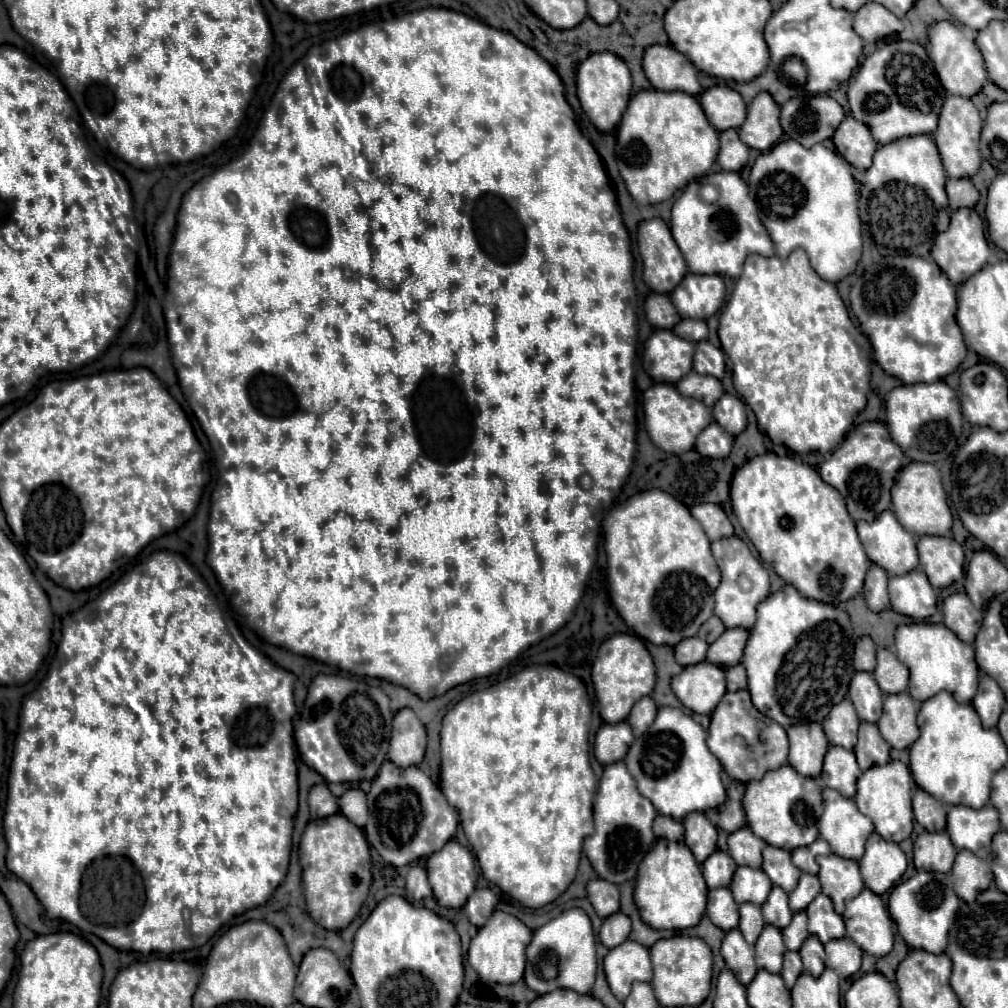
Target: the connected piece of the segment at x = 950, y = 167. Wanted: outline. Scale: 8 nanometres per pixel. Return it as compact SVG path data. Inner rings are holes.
M949 95L941 107L939 115L939 127L935 131L935 145L939 149L939 155L943 159L945 171L953 179L961 177L973 177L981 167L981 155L979 155L979 135L981 135L981 115L979 109L971 103L967 97Z

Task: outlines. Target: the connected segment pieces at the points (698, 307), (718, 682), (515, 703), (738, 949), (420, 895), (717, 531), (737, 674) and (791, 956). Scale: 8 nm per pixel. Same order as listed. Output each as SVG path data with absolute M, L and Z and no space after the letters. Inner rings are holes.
M687 273L685 279L671 293L681 317L707 319L715 315L725 299L725 283L719 275L693 275Z
M707 661L685 667L671 683L679 701L699 713L711 715L719 699L725 695L725 671Z
M531 665L529 669L523 669L504 680L499 681L497 685L475 691L461 699L453 709L447 711L443 717L443 727L441 727L441 791L459 811L461 827L465 831L467 841L473 847L473 853L477 855L479 867L491 883L495 883L503 893L511 895L515 901L519 901L525 907L539 909L551 901L555 901L575 879L579 859L581 859L581 849L583 849L583 839L591 835L593 831L593 797L595 797L595 773L589 765L589 723L591 723L592 705L585 691L585 685L581 679L577 679L571 673L561 671L555 665Z
M729 931L723 939L721 945L721 955L731 971L735 971L735 977L743 983L749 985L751 979L757 973L757 963L755 963L755 949L743 939L741 931Z
M413 865L409 867L409 875L407 875L407 897L415 903L421 905L425 897L431 895L431 887L427 881L427 871L421 865Z
M701 503L701 505L695 505L691 509L691 515L703 525L707 537L711 541L715 539L721 539L721 537L729 537L733 535L733 525L731 521L727 519L725 511L715 505L715 503Z
M743 665L727 669L727 691L739 691L739 689L747 689L747 675Z
M787 951L785 953L785 963L783 963L783 971L781 971L781 977L787 985L787 989L791 989L795 985L795 979L803 973L803 963L801 963L801 957L799 953L793 953L793 951Z

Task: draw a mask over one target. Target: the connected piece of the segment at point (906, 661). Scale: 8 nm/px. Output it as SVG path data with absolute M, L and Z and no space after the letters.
M913 623L901 625L895 633L895 647L899 661L909 669L909 695L915 701L927 701L939 691L949 691L959 703L969 703L975 697L979 683L979 669L975 663L975 647L963 643L943 623Z

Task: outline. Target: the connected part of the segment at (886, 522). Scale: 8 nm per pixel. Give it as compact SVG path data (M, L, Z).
M883 511L883 515L875 517L873 521L857 521L857 533L863 543L863 549L867 557L883 567L889 575L905 575L907 571L917 569L919 557L917 557L917 547L915 547L915 535L911 535L907 529L899 527L899 521L891 511Z

